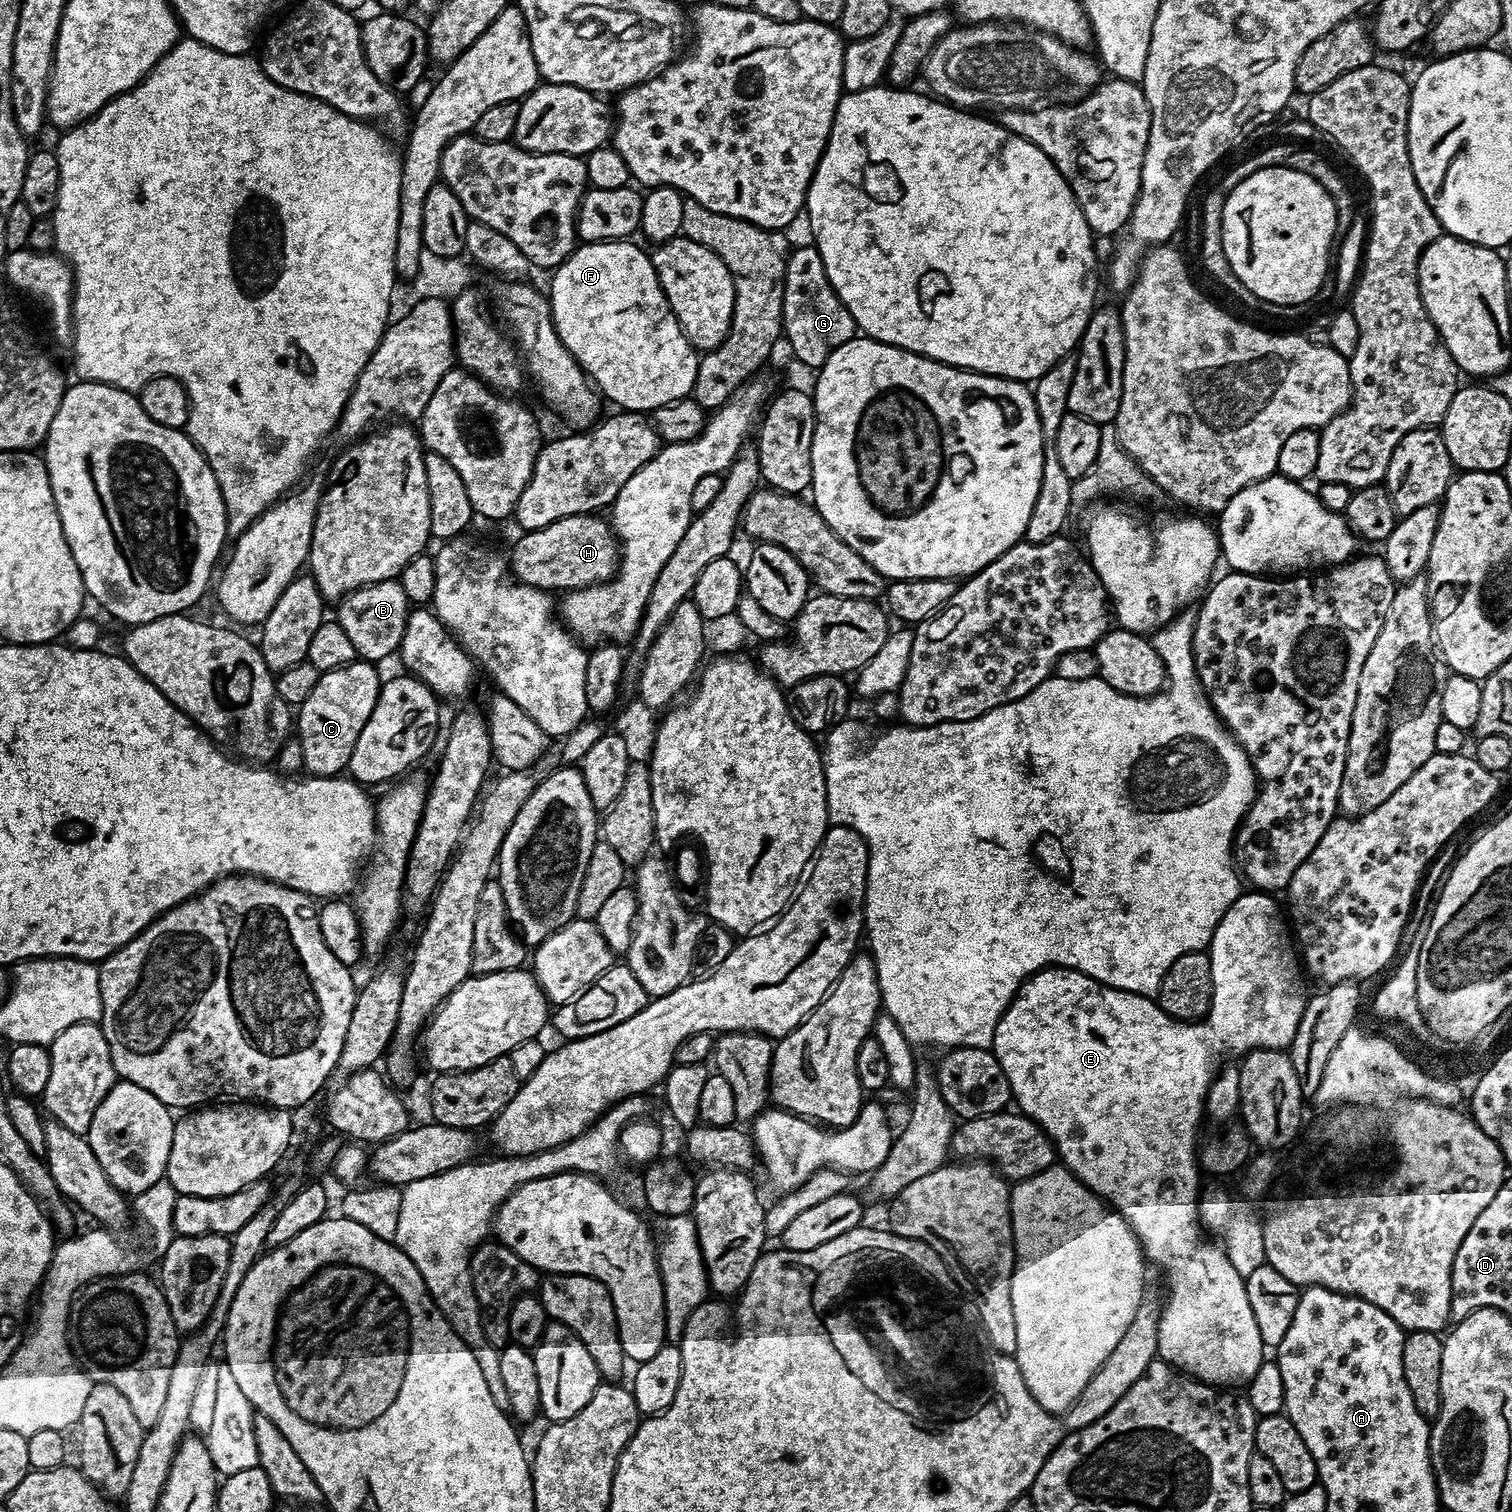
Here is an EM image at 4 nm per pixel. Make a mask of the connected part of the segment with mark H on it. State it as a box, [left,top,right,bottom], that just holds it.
[510,512,620,594]

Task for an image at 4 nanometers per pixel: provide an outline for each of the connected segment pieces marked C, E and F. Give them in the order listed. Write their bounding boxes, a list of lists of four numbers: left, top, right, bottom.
[[294,658,382,776],[990,890,1306,1390],[550,239,700,414]]

